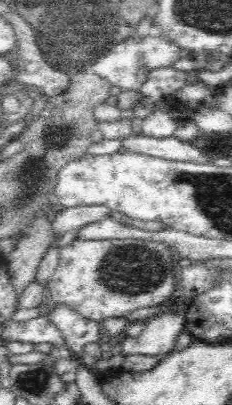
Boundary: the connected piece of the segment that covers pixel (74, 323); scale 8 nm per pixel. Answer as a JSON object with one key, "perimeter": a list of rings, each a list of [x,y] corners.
{"perimeter":[[[60,308],[54,310],[50,316],[50,321],[62,332],[64,336],[64,346],[80,356],[83,364],[93,369],[95,359],[83,352],[83,346],[93,342],[100,344],[102,340],[98,334],[98,324],[89,321],[73,311],[73,309]]]}

